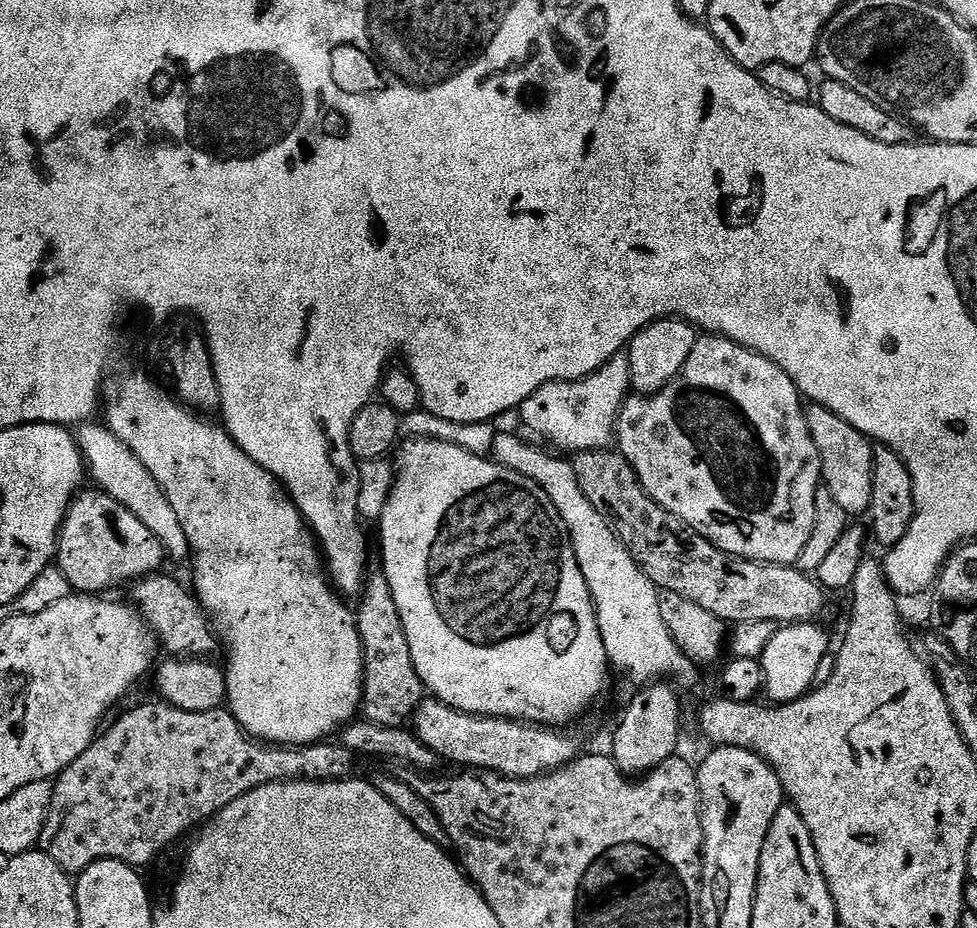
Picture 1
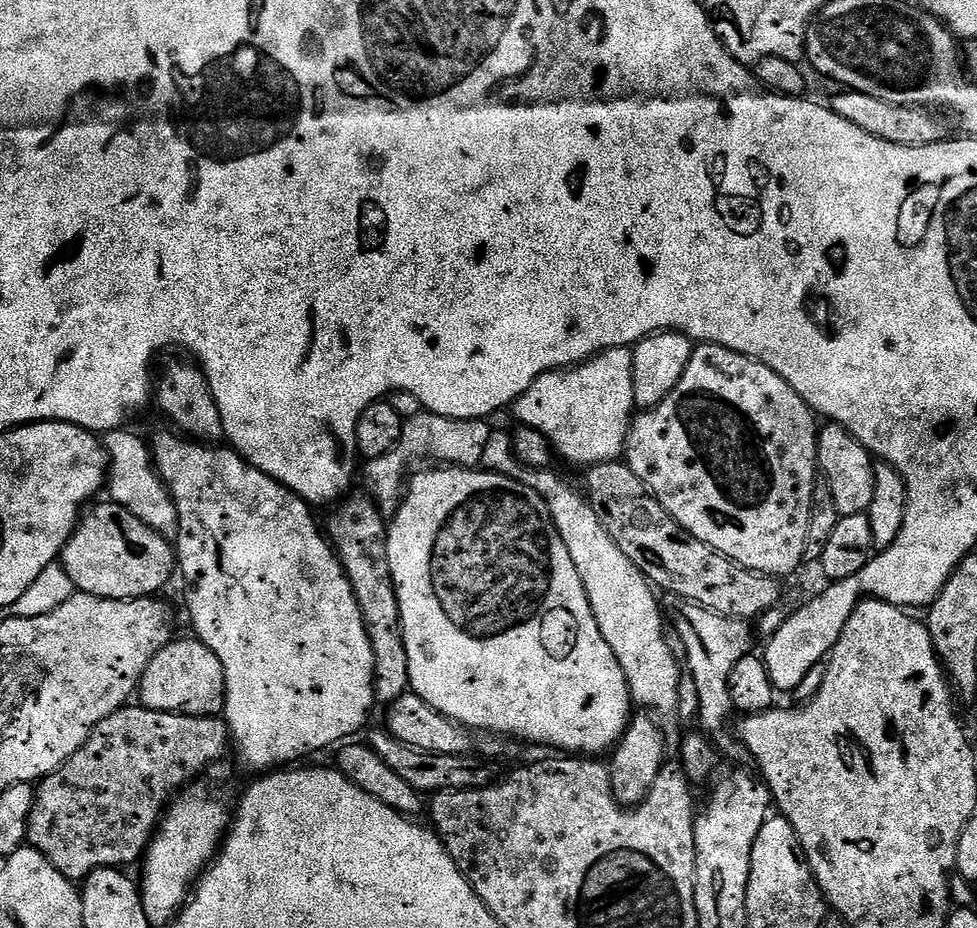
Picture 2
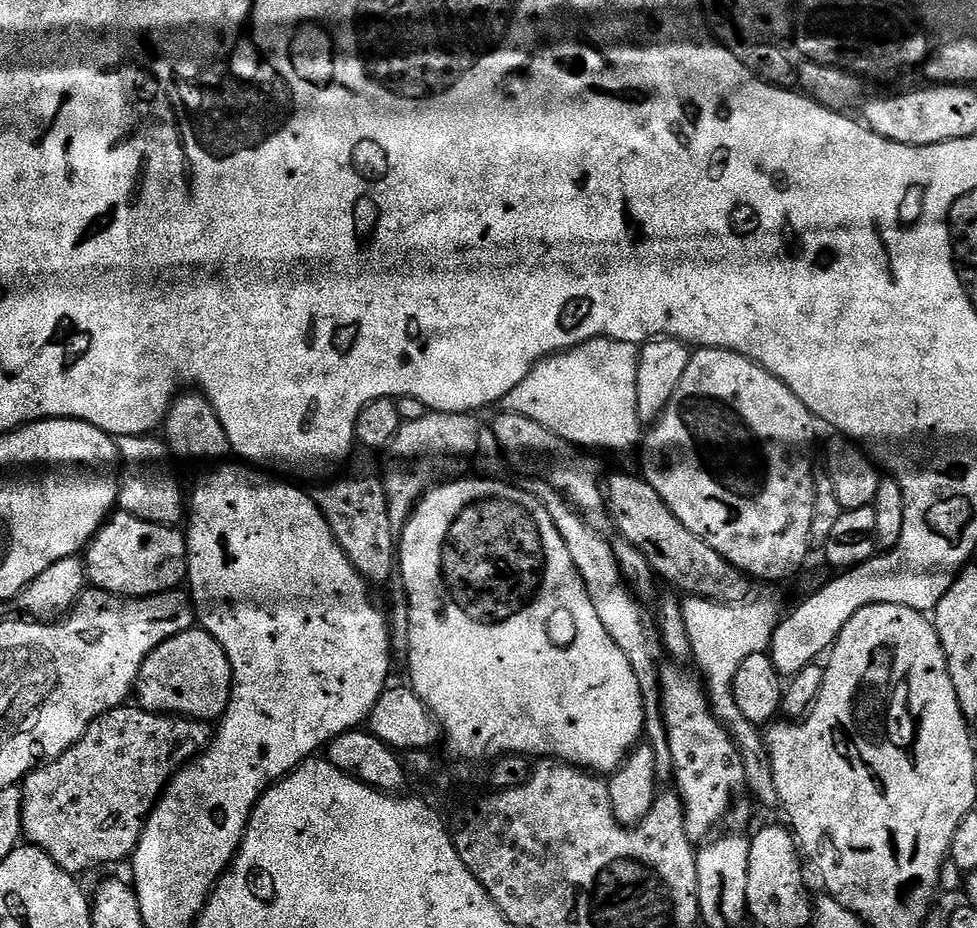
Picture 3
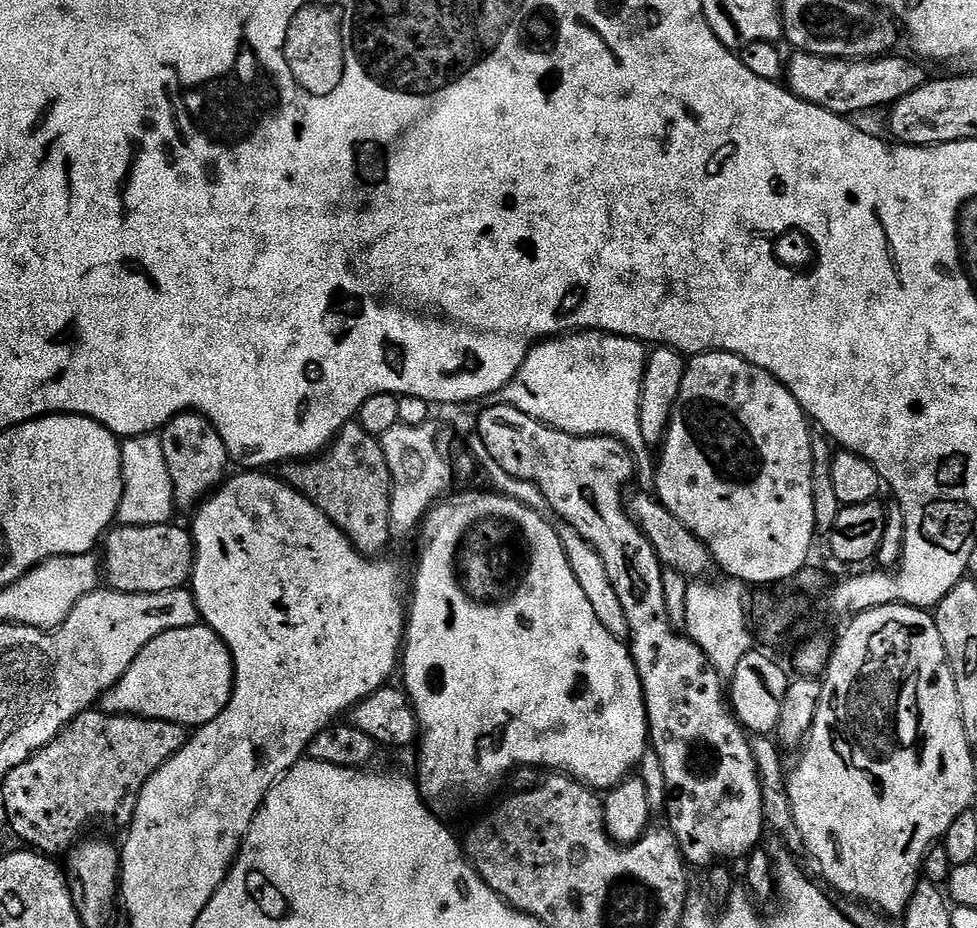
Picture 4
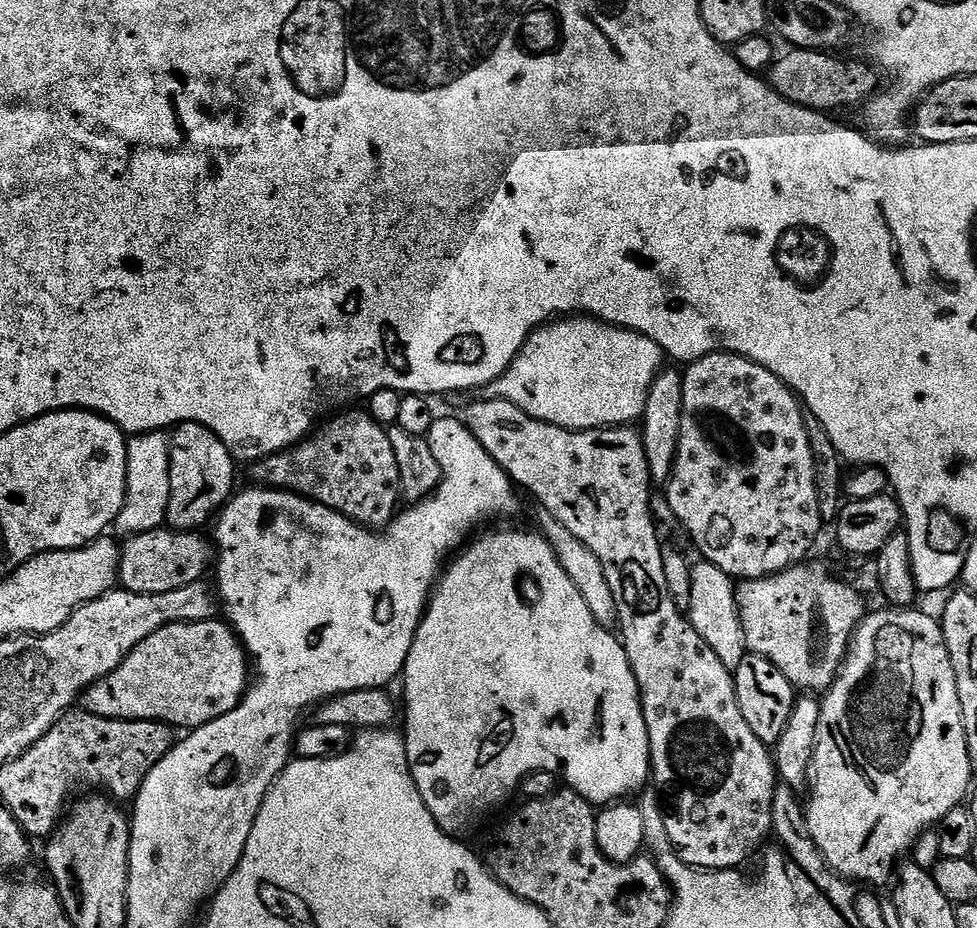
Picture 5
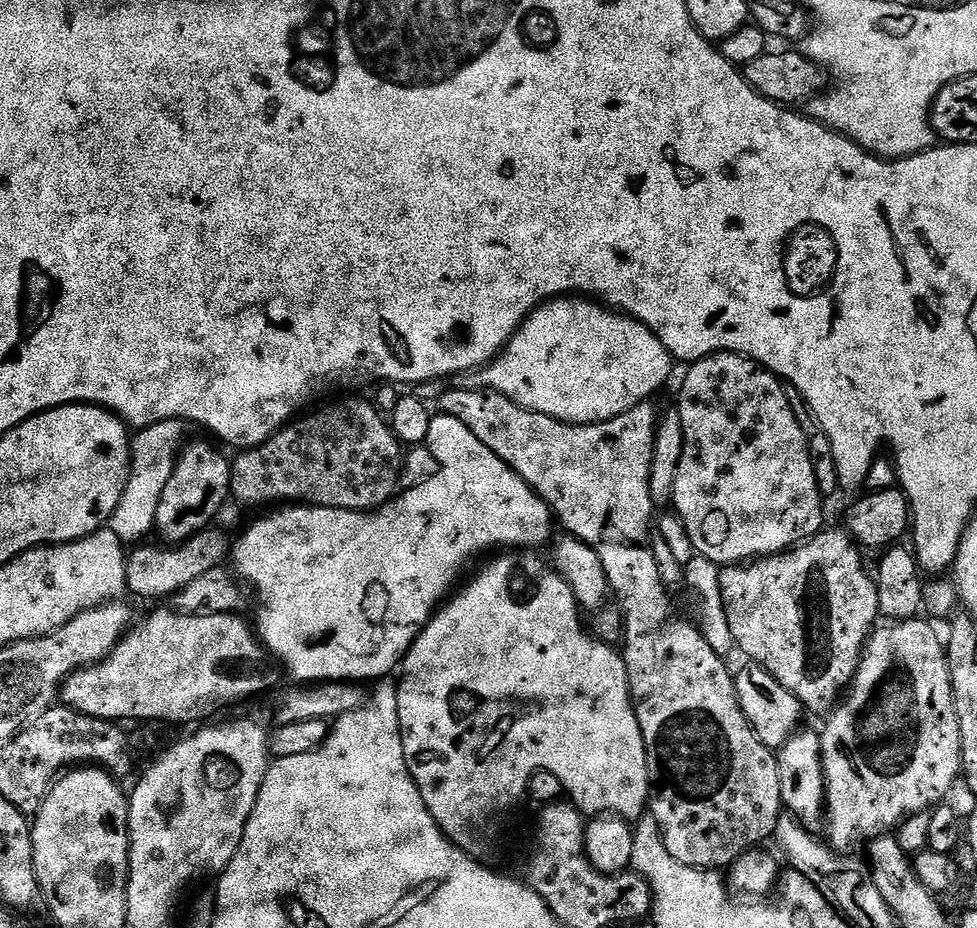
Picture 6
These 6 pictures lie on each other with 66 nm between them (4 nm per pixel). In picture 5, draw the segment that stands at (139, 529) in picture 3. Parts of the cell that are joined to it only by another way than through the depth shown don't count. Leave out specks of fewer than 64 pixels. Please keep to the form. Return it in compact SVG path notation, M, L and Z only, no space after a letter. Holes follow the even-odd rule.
M159 528L129 537L121 547L118 580L125 591L158 594L201 581L212 560L211 545L192 530Z

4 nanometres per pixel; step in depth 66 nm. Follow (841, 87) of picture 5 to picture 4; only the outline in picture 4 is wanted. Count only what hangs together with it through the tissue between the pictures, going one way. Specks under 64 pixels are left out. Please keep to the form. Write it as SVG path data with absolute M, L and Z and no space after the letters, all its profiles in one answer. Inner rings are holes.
M799 50L791 54L793 56L789 55L786 60L788 91L795 94L799 100L845 118L855 117L855 112L868 112L871 108L887 109L897 104L906 94L918 90L930 76L923 63L915 59L903 60L896 55L870 60L839 60Z

